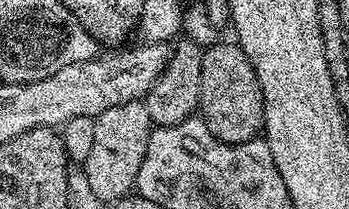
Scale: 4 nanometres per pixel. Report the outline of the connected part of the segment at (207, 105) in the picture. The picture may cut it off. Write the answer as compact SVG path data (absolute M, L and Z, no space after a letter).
M216 44L213 48L204 48L200 58L202 70L202 86L200 87L199 119L218 138L227 144L245 144L257 139L264 130L264 99L262 86L258 86L258 74L254 74L254 66L250 66L250 58L240 48L239 44Z

